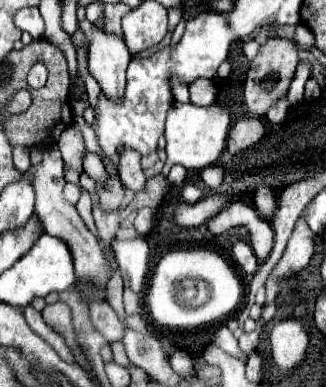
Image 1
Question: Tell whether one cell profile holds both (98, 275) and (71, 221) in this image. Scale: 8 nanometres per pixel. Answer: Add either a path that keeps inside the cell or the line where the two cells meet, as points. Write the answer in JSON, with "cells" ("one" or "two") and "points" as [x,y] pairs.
{"cells":"one","points":[[91,247]]}

